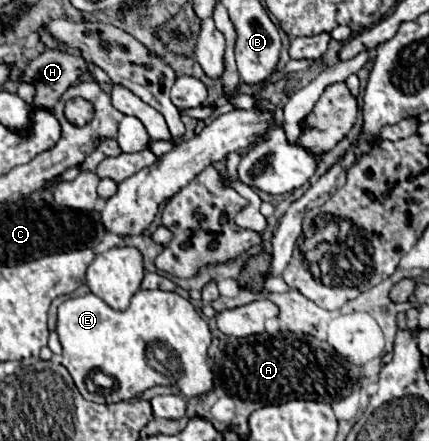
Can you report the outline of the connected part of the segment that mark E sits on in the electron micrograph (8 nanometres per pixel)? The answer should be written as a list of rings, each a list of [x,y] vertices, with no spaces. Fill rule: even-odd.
[[[139,290],[133,294],[131,304],[127,310],[119,312],[107,306],[101,298],[95,294],[85,294],[81,298],[69,298],[63,304],[59,304],[57,312],[57,334],[59,342],[63,346],[61,364],[69,370],[69,374],[75,380],[77,390],[83,394],[83,398],[91,402],[119,402],[127,398],[139,396],[143,390],[153,388],[157,384],[177,384],[185,396],[195,396],[211,390],[213,382],[213,370],[209,368],[207,348],[211,344],[211,332],[207,328],[207,322],[203,316],[193,308],[193,304],[183,298],[177,292],[165,292],[165,290]],[[91,370],[101,370],[103,374],[113,378],[111,388],[101,388],[99,392],[87,390],[87,376]]]

